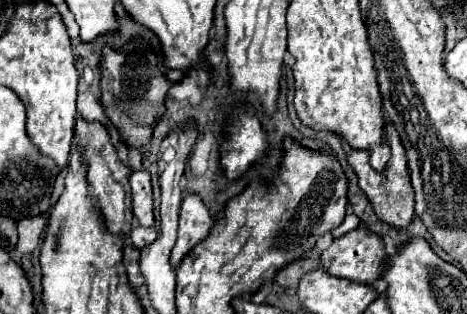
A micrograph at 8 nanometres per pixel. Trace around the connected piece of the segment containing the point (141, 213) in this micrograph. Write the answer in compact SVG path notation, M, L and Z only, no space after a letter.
M135 171L129 181L133 187L133 215L135 215L135 219L143 227L153 227L155 215L153 215L151 175L147 171Z

